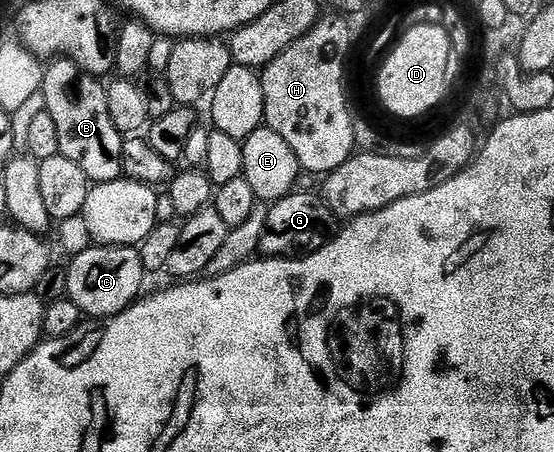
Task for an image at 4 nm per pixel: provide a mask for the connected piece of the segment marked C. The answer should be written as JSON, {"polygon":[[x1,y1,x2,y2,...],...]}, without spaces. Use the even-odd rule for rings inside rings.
{"polygon":[[117,243,99,246,103,247,90,245,73,256,71,264,65,267,65,291,84,316,92,315,99,319,95,321,106,321,113,315,121,314,140,298,144,290,142,287,145,272,143,258,134,246]]}

